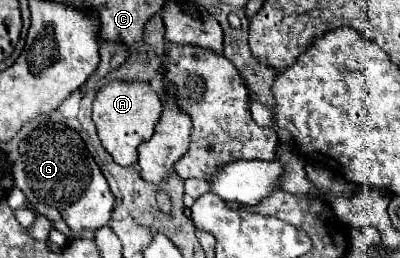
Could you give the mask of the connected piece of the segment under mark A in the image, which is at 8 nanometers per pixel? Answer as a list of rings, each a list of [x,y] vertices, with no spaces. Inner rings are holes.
[[[114,80],[102,86],[94,98],[94,122],[98,128],[98,136],[102,146],[112,154],[112,158],[120,166],[136,164],[138,160],[138,146],[152,138],[154,126],[160,118],[162,102],[158,92],[142,80]]]

